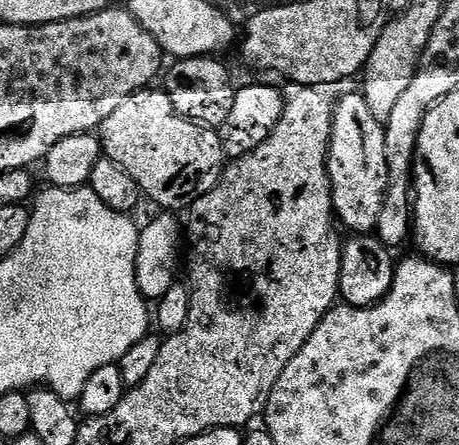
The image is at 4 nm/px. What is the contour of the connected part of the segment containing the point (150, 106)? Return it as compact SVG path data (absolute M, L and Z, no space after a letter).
M160 87L140 88L131 98L126 98L107 118L103 118L99 129L101 151L111 158L111 162L119 162L131 178L141 187L142 197L146 201L154 200L161 210L187 210L203 194L207 194L221 180L221 173L227 167L225 147L221 145L220 135L214 129L194 120L183 118L171 106L171 98Z

